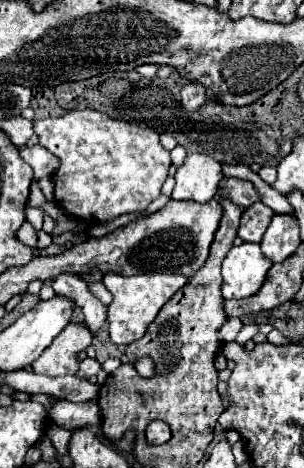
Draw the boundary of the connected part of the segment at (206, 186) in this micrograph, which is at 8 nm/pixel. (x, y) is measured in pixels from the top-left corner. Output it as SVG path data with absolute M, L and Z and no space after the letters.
M188 154L176 172L176 188L172 198L200 204L210 202L216 196L218 182L222 178L222 166L214 158L204 154Z

